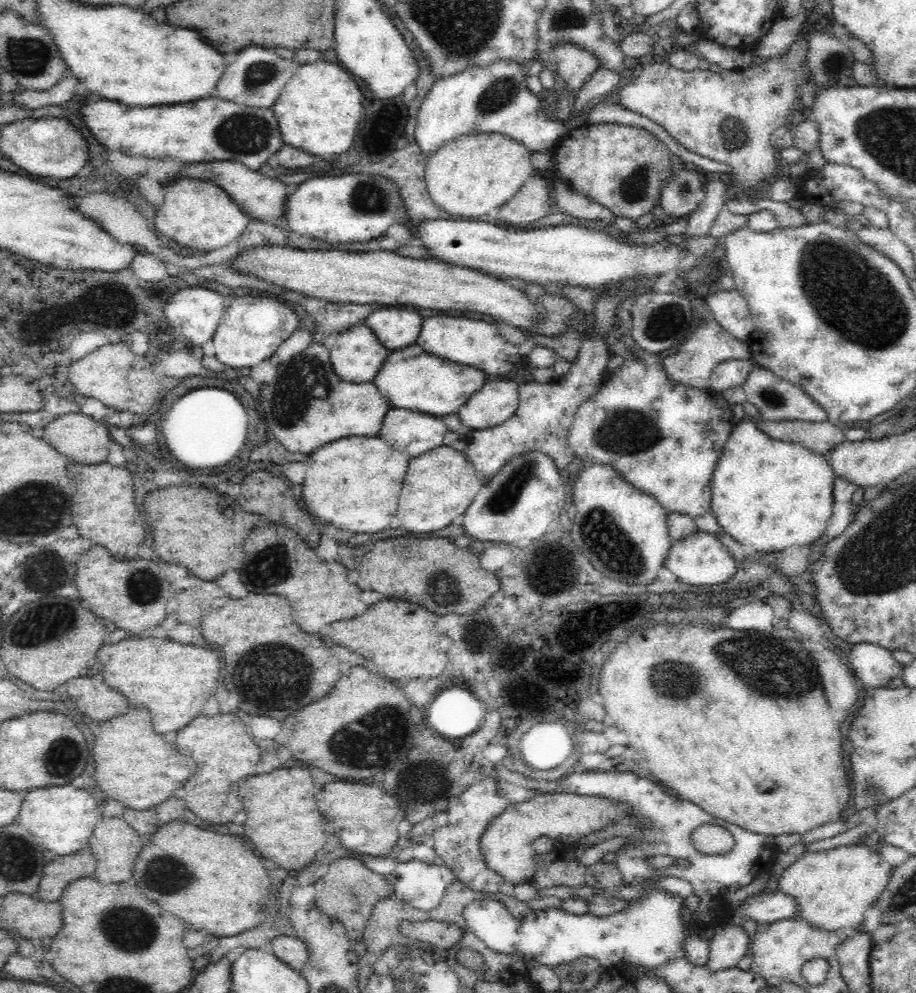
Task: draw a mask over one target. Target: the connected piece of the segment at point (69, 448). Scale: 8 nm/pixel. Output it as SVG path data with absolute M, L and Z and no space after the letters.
M69 412L56 417L44 428L44 440L72 462L100 464L109 455L108 426L94 422L84 413Z

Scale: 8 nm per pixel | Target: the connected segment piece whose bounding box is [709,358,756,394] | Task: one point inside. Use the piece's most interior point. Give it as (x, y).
(729, 373)

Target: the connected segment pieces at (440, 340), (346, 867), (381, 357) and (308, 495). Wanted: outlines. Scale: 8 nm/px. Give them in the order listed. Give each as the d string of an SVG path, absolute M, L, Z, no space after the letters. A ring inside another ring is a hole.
M456 316L426 317L422 322L420 334L416 339L422 350L448 358L450 362L467 364L484 371L489 377L497 374L508 374L518 364L526 359L525 349L506 341L496 323Z
M342 857L329 862L328 872L315 881L314 905L318 910L336 917L347 931L348 939L354 944L363 941L367 920L373 906L382 898L392 896L394 886L384 879L382 873L366 867L358 858Z
M356 325L356 328L341 330L337 334L335 344L329 351L330 362L334 364L334 370L340 376L340 379L360 384L374 380L374 377L380 370L380 366L386 362L386 356L392 350L380 344L378 337L368 325Z
M350 436L314 450L306 468L302 496L312 516L350 532L380 532L388 528L396 514L408 456L384 444L378 436Z

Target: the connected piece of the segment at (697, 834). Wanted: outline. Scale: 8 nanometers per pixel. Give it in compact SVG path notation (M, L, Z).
M704 823L698 825L691 834L696 851L705 855L721 855L734 848L734 837L720 825Z

